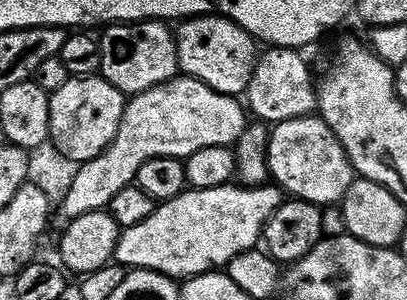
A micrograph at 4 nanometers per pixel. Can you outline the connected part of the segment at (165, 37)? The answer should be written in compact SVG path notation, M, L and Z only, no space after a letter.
M132 20L107 24L97 37L100 50L98 72L127 97L160 86L179 75L176 42L171 25L164 20Z

